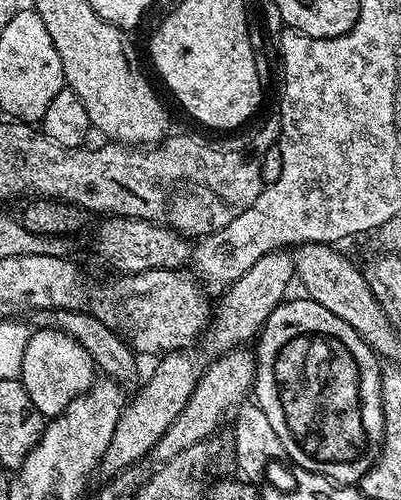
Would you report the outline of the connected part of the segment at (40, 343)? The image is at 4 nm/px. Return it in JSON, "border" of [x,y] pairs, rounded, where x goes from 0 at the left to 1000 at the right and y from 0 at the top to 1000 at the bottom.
{"border":[[[92,658],[80,664],[85,670],[60,680],[62,704],[55,710],[50,746],[52,768],[67,778],[77,802],[87,802],[87,818],[115,834],[130,834],[157,826],[187,794],[204,790],[219,774],[237,764],[237,736],[232,718],[187,682],[187,674],[167,674],[155,662],[115,662]]]}

